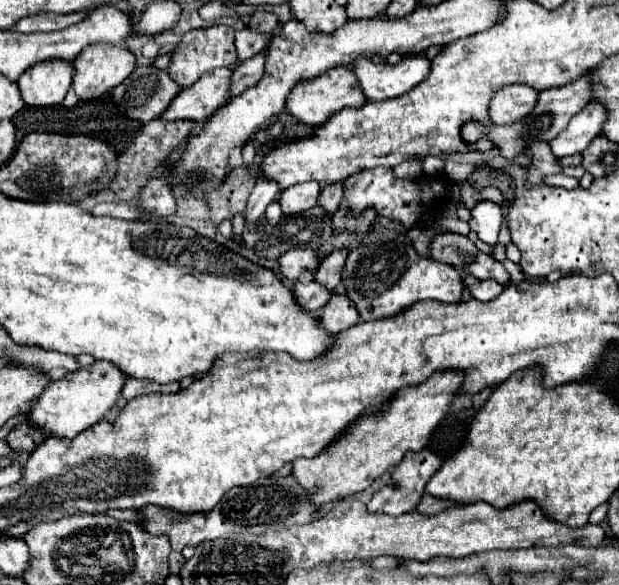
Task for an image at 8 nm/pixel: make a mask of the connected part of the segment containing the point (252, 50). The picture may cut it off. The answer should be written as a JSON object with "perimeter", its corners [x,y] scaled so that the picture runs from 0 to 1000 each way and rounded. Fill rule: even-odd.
{"perimeter":[[[401,48],[381,55],[381,89],[384,89],[384,109],[420,92],[423,85],[430,85],[430,79],[436,75],[439,58],[414,58],[404,55]]]}

